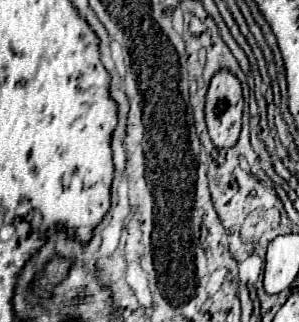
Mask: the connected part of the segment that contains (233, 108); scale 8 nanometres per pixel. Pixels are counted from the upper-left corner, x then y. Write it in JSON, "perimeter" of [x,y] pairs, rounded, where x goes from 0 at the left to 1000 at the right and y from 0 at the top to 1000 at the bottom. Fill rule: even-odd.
{"perimeter":[[[732,217],[699,261],[686,304],[686,379],[726,460],[773,460],[806,404],[813,292],[806,255],[766,217]]]}

